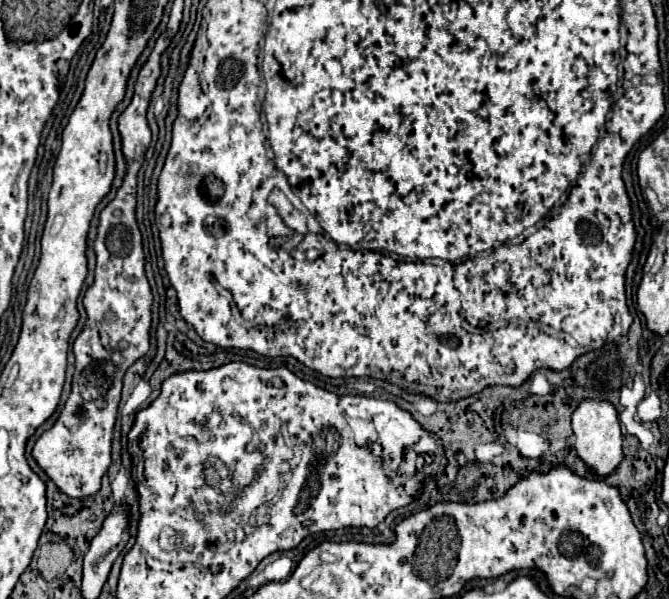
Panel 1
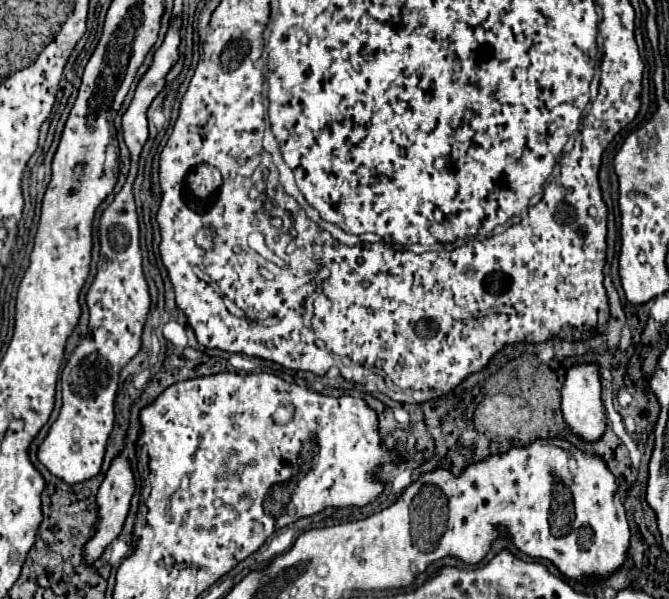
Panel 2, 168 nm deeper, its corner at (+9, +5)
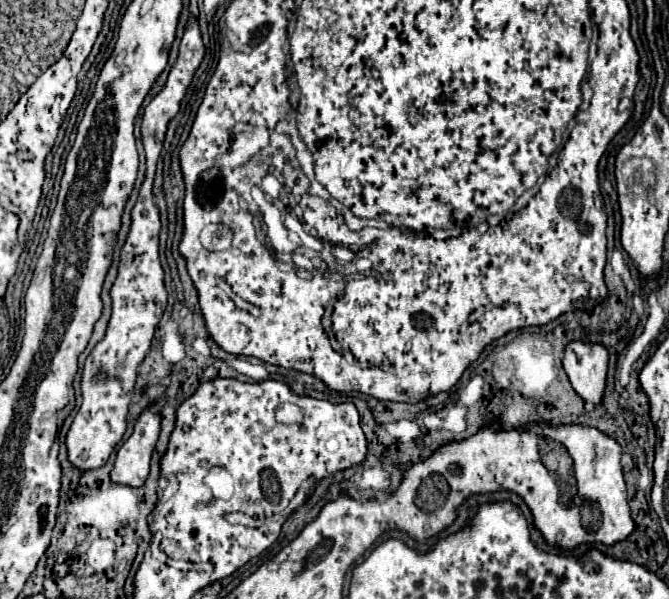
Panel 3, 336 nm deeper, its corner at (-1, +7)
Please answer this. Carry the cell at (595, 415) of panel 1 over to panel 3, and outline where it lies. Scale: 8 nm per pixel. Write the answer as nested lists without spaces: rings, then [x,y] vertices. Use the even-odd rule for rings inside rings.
[[[569,341],[563,351],[563,369],[573,389],[587,405],[599,405],[605,391],[609,353],[601,343]]]

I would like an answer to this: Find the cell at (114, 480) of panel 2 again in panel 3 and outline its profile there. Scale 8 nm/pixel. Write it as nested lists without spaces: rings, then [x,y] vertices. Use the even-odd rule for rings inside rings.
[[[149,405],[141,411],[133,435],[117,451],[111,479],[121,485],[141,487],[149,475],[149,461],[159,439],[161,409]]]

